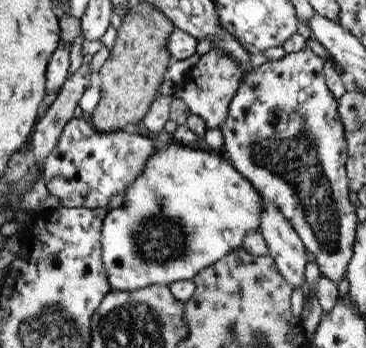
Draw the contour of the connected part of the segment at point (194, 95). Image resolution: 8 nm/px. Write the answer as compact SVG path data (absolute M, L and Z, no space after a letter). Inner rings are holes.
M211 48L208 53L199 56L198 62L190 69L184 80L177 86L175 99L181 99L191 115L202 119L207 128L219 128L226 120L228 105L234 97L243 77L243 69L222 49Z

